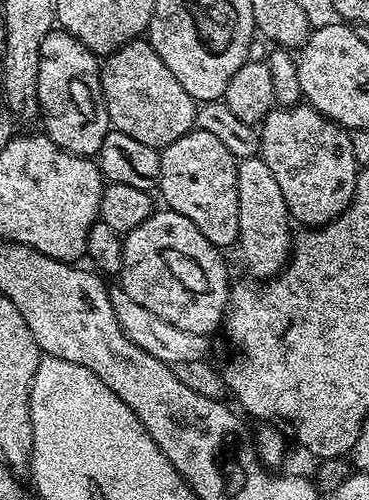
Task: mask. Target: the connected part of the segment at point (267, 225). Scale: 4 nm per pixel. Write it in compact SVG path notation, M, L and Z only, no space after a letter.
M261 157L238 160L237 169L237 217L239 218L239 242L237 251L243 254L243 263L255 275L276 276L286 266L293 250L293 220L287 214L285 197L277 186L269 165Z

